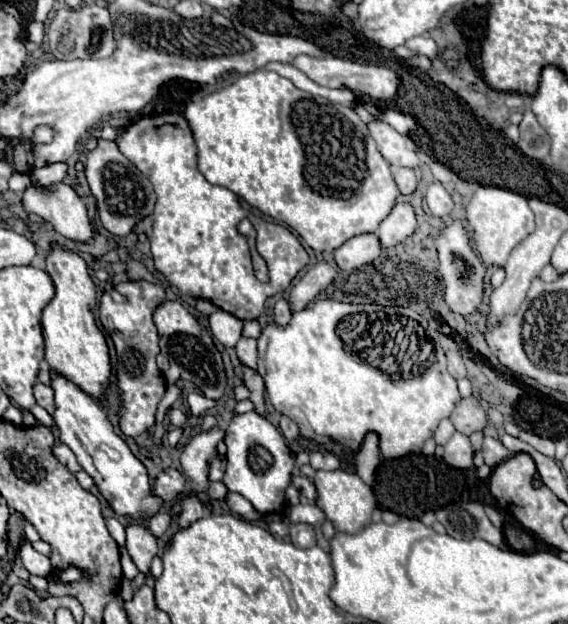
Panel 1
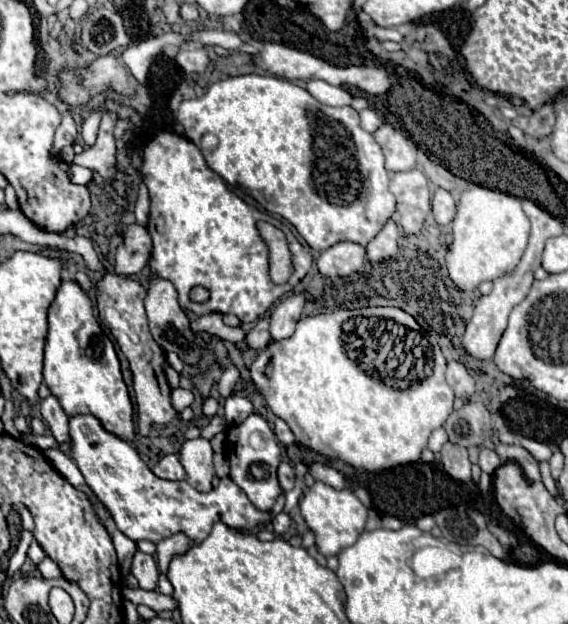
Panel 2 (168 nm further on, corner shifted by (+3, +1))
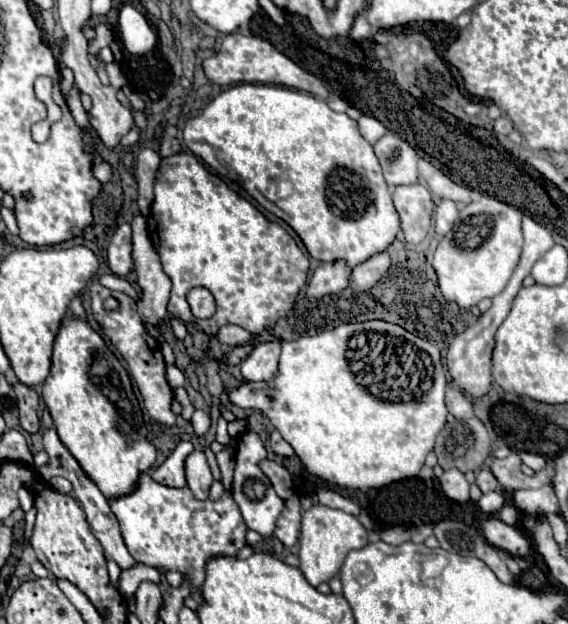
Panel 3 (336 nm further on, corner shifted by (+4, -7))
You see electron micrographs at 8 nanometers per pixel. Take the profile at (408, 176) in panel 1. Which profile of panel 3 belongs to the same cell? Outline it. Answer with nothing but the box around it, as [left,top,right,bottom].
[393,184,435,244]

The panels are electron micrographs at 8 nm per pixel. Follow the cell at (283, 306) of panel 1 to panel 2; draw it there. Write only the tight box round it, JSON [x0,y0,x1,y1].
[246,318,270,350]

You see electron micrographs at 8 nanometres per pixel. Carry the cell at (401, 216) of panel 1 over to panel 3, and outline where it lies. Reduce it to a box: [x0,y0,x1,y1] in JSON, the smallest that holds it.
[351,250,391,292]

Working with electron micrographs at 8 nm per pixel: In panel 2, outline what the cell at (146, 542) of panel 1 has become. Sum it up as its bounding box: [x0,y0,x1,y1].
[132,552,158,590]

